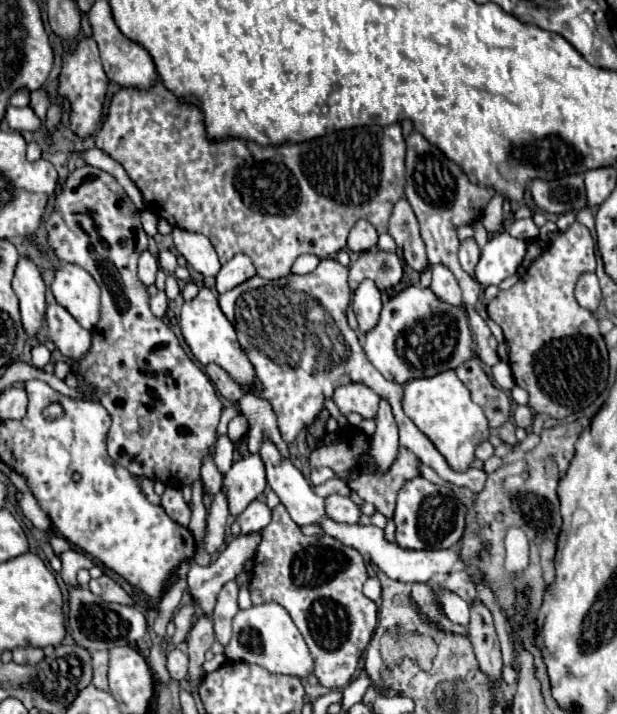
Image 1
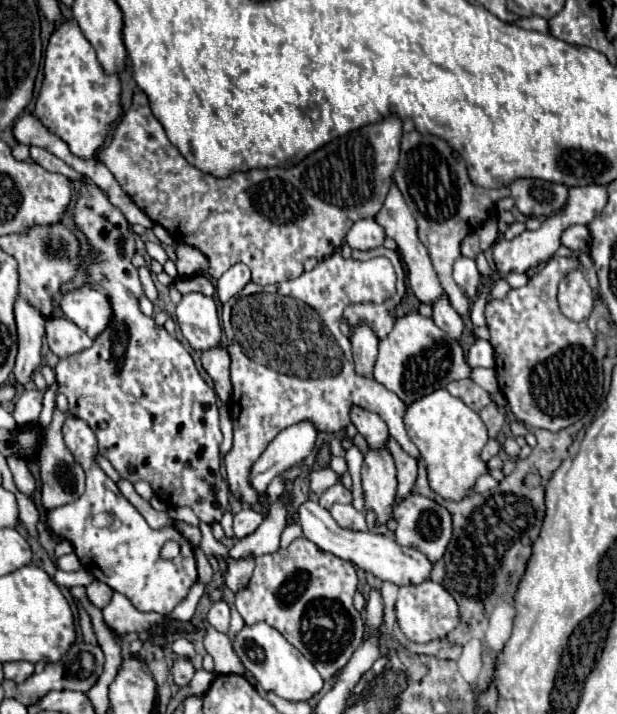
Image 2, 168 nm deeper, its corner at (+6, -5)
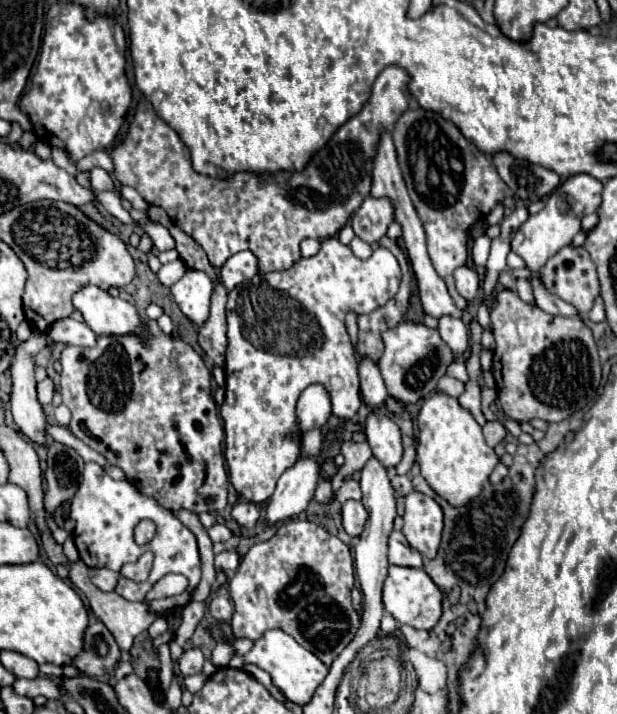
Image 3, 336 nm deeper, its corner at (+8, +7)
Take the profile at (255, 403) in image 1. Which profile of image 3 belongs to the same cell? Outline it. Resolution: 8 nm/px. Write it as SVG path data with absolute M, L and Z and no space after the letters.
M308 520L284 522L270 540L254 544L230 580L234 602L232 632L236 638L258 640L266 630L280 628L316 654L326 666L352 642L360 616L350 602L354 560L350 548Z

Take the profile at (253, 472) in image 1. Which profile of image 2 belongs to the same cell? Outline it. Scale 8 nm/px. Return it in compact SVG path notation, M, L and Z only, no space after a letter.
M300 422L284 428L264 450L264 454L254 462L250 470L252 488L264 494L266 486L274 476L302 462L316 440L316 428L310 422Z

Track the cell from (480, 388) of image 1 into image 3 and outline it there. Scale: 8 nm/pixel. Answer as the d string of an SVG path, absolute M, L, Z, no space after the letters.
M442 376L442 378L438 380L438 384L436 384L436 390L456 398L456 396L460 396L460 394L464 392L464 384L462 384L460 380L456 380L456 378L450 378L450 376Z

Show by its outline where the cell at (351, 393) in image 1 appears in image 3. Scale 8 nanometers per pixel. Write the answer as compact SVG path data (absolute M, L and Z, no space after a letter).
M372 412L366 418L366 440L374 452L374 458L384 464L384 468L394 470L396 464L402 460L402 432L398 424L388 418L386 414Z

